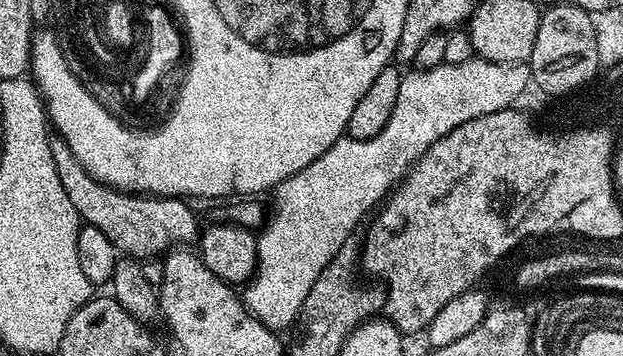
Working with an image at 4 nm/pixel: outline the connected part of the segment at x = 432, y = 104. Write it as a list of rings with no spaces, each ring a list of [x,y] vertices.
[[[473,56],[471,60],[460,61],[457,65],[435,65],[433,69],[416,67],[413,73],[405,72],[402,87],[398,87],[398,103],[394,103],[390,123],[386,123],[378,135],[370,139],[354,139],[347,135],[339,137],[322,155],[318,155],[318,159],[314,159],[314,163],[276,186],[276,206],[273,209],[271,206],[270,216],[256,238],[256,274],[242,289],[244,305],[267,329],[281,331],[295,321],[297,324],[302,303],[306,303],[306,295],[310,295],[310,287],[314,287],[318,275],[326,271],[340,248],[350,240],[360,220],[364,216],[367,218],[392,193],[397,182],[419,161],[428,146],[454,131],[454,127],[470,119],[478,119],[478,115],[513,108],[519,102],[516,100],[527,91],[528,85],[530,89],[527,64],[498,63],[478,56]]]

